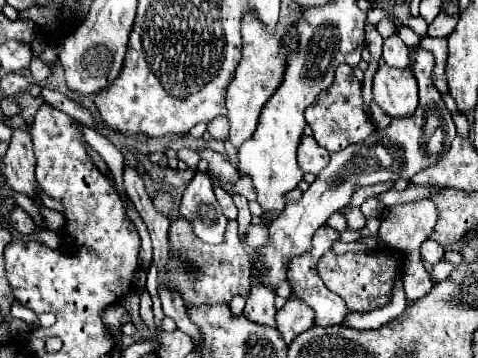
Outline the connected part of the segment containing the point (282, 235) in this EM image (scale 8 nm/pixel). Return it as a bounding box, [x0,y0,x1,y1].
[260,47,456,287]

